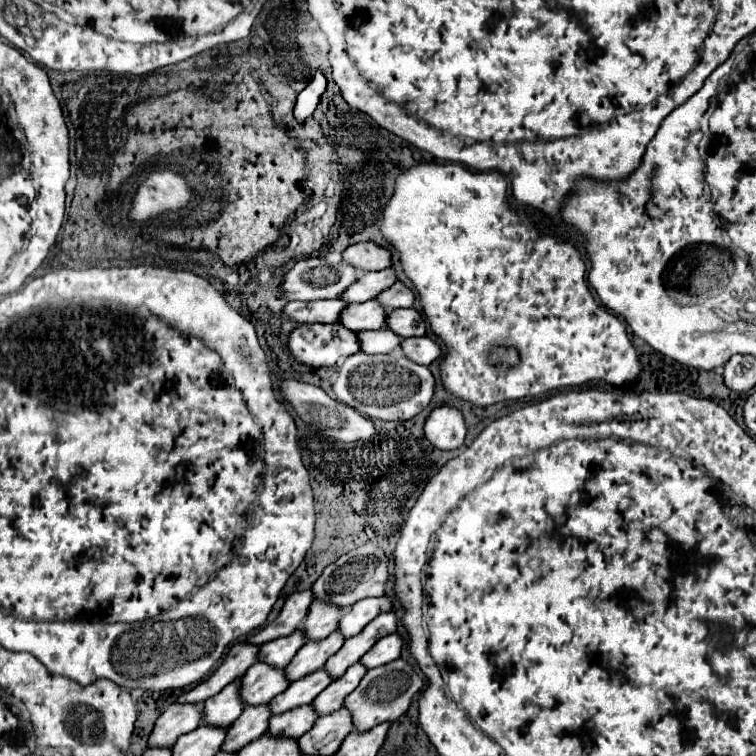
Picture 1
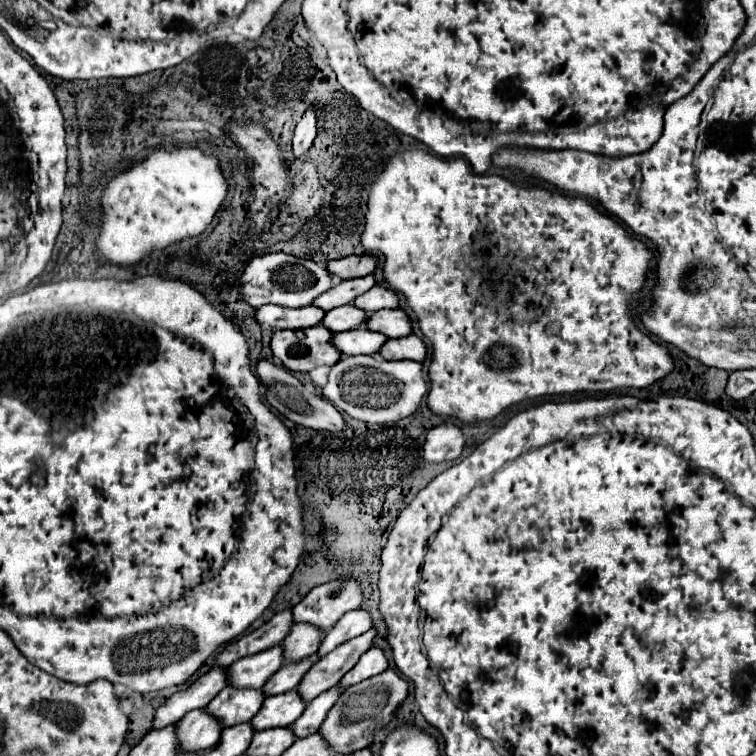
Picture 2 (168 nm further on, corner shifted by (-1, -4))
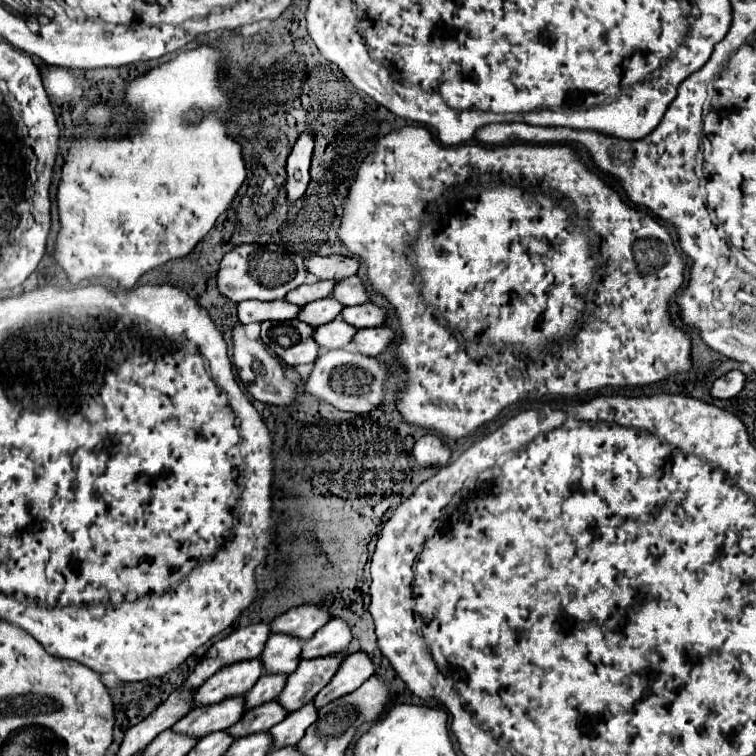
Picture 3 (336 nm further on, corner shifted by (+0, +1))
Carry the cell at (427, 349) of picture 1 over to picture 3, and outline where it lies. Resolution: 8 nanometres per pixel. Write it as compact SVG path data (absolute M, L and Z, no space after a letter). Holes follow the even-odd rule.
M363 328L353 338L353 348L365 356L379 356L397 340L393 328Z

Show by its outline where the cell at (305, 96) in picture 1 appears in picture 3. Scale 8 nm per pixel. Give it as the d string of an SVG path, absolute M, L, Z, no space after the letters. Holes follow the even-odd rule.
M305 130L287 160L287 196L289 200L297 200L303 196L307 184L309 184L309 164L313 156L313 134Z

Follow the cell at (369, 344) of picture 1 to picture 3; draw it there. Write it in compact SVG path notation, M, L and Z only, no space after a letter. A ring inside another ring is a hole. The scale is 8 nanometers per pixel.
M335 318L333 322L327 322L315 330L315 342L325 350L349 348L355 332L357 332L355 326L347 324L343 318Z

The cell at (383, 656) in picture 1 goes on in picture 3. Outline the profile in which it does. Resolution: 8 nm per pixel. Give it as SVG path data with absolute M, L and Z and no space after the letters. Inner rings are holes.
M355 652L355 654L347 654L343 664L339 666L337 674L333 676L333 680L315 696L315 706L321 708L325 704L329 704L335 698L341 698L343 694L349 694L351 690L357 690L369 676L375 674L373 662L365 652Z

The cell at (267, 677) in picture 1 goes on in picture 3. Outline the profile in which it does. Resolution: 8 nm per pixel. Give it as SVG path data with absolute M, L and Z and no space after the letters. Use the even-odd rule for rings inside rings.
M231 696L231 700L221 700L219 704L209 704L207 708L193 708L187 716L183 716L173 730L191 734L195 738L203 738L217 730L227 730L237 724L245 714L245 698Z

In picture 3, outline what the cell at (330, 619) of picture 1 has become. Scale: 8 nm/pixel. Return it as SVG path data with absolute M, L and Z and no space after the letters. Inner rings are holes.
M271 634L261 654L265 670L269 674L295 672L295 668L301 662L301 648L303 648L303 640L291 640L291 636Z

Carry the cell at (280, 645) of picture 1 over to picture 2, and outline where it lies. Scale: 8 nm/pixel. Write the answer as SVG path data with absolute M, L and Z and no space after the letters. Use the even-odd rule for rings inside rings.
M272 647L256 657L242 657L226 671L226 681L236 689L262 689L284 663L282 647Z

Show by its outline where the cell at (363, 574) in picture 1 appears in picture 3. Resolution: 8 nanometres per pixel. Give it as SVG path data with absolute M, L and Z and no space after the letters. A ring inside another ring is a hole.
M303 604L303 606L291 608L285 614L277 616L271 622L271 632L293 634L293 636L299 636L303 640L309 640L329 620L331 620L331 616L329 616L325 606Z

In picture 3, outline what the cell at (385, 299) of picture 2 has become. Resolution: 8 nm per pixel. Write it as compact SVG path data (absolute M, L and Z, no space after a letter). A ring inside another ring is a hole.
M351 276L351 278L345 278L343 282L339 282L335 286L335 292L333 296L343 304L343 306L359 306L359 304L365 304L369 302L369 292L363 284L363 280L359 276Z

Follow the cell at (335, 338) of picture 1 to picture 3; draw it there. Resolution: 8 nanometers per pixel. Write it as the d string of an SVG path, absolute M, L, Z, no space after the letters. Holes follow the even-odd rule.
M301 320L261 324L263 344L289 366L313 364L317 360L319 344L315 344L313 332L315 328Z

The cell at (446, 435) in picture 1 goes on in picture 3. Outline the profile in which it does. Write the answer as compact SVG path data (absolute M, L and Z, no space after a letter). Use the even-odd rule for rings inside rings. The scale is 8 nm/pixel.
M425 434L415 442L413 456L421 466L445 466L451 458L451 450L439 436Z

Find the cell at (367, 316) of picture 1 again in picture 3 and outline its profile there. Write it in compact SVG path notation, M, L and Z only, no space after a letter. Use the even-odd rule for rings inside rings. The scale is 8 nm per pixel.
M323 298L323 300L317 300L317 302L303 306L303 310L299 312L299 320L317 328L321 324L327 324L327 322L339 318L343 308L345 306L339 304L335 298Z

